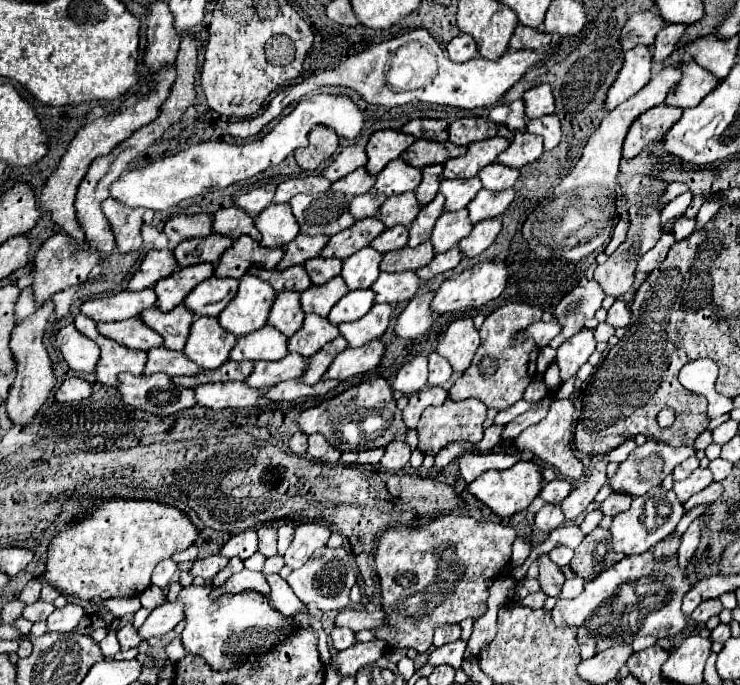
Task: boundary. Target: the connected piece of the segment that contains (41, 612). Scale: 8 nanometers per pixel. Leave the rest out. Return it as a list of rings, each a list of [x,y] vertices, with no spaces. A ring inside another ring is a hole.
[[[36,601],[32,605],[26,605],[24,611],[22,611],[22,617],[26,617],[28,621],[36,623],[36,621],[44,621],[56,607],[52,603],[46,603],[46,601]]]

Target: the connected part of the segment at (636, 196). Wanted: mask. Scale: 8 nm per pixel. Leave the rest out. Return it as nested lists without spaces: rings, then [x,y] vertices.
[[[632,177],[630,183],[624,187],[624,195],[626,195],[626,203],[628,203],[628,213],[630,213],[630,231],[628,231],[628,239],[606,259],[606,263],[598,265],[594,279],[598,281],[598,285],[604,289],[606,295],[612,295],[614,299],[622,297],[624,293],[630,291],[632,283],[634,283],[634,269],[636,269],[636,261],[640,259],[642,253],[646,253],[648,249],[652,249],[652,245],[656,245],[658,237],[660,237],[660,211],[658,201],[664,193],[668,185],[664,181],[656,181],[652,177]]]

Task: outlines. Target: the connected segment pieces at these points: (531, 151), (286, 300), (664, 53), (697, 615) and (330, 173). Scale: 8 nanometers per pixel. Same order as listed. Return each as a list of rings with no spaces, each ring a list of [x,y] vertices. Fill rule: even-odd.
[[[514,133],[514,141],[510,143],[510,147],[498,155],[498,163],[500,165],[508,165],[508,167],[524,167],[532,161],[536,161],[542,155],[544,147],[542,147],[542,137],[540,135],[532,135],[532,133]]]
[[[282,291],[278,293],[274,307],[270,311],[268,325],[280,329],[284,335],[292,337],[304,323],[304,313],[300,307],[300,293],[298,291]]]
[[[670,23],[666,25],[658,35],[656,35],[656,43],[652,47],[652,55],[654,55],[654,61],[664,61],[668,55],[672,55],[672,51],[676,49],[680,37],[684,35],[688,27],[682,25],[682,23]]]
[[[708,599],[708,601],[700,603],[700,605],[692,611],[692,619],[700,621],[700,623],[706,623],[710,617],[720,615],[720,611],[722,611],[722,603],[720,603],[720,599]]]
[[[350,145],[324,169],[322,175],[330,181],[338,181],[338,179],[346,177],[348,173],[356,171],[358,167],[364,167],[366,163],[368,163],[366,149],[362,145]]]

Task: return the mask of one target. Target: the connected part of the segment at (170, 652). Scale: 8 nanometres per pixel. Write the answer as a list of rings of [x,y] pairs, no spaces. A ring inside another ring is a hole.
[[[180,637],[172,639],[172,641],[170,641],[170,645],[166,647],[166,657],[168,657],[168,659],[174,663],[176,659],[180,661],[184,655],[186,655],[186,651],[184,651],[184,647],[182,647],[182,641],[180,641]]]

